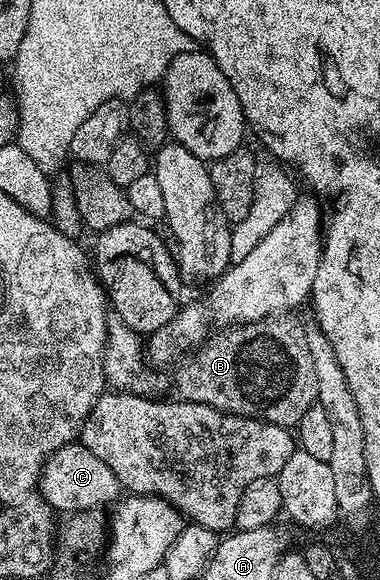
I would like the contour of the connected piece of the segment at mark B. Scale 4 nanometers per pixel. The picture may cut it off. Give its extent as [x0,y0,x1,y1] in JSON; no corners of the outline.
[175,315,318,427]

